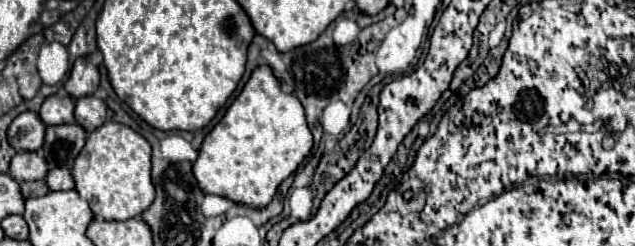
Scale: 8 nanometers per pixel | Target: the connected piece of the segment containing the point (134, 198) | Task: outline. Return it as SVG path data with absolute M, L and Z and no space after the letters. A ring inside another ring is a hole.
M105 122L87 136L71 172L79 196L89 202L93 216L103 220L137 218L155 198L151 184L151 146L143 136L119 122Z

